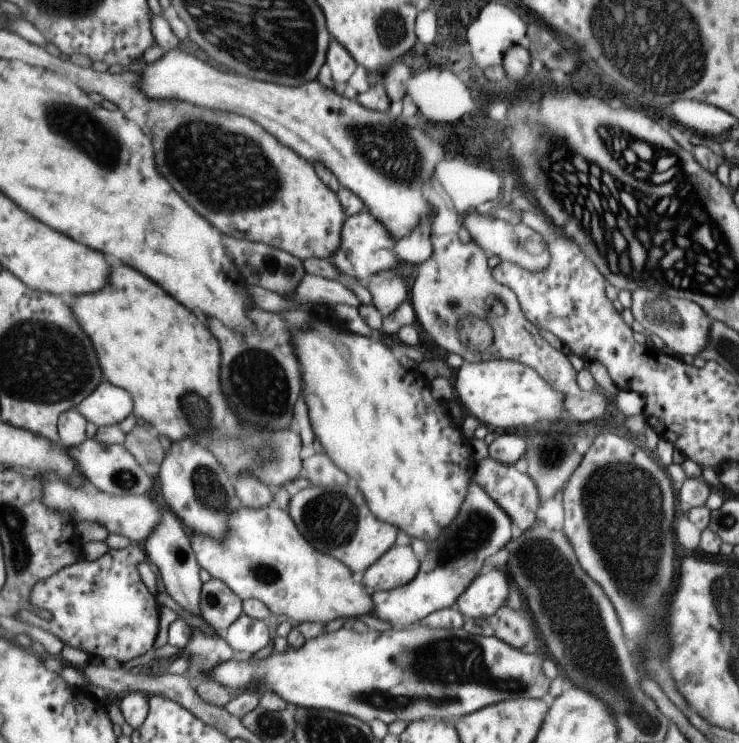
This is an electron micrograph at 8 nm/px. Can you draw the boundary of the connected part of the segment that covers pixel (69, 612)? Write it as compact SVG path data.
M140 542L131 543L130 548L110 549L103 557L90 562L83 560L71 567L64 568L51 579L43 580L32 592L32 608L20 612L17 618L27 624L38 626L59 637L65 646L88 652L90 656L116 658L123 663L148 654L160 634L161 604L152 590L146 586L140 574L140 564L148 560L146 550Z

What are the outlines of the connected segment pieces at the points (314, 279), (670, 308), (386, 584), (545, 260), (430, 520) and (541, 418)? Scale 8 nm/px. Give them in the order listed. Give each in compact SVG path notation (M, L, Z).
M306 272L306 278L302 278L302 284L298 284L298 294L292 298L294 302L314 302L314 304L328 304L328 306L336 306L336 304L346 304L346 306L354 306L359 308L362 302L352 294L352 290L345 286L344 283L336 282L336 280L328 280L317 275Z
M645 290L631 292L631 312L634 320L638 320L646 332L654 333L660 340L681 356L701 356L711 343L711 317L696 304L688 300L671 298L663 300L648 294Z
M395 546L367 571L362 583L370 592L398 588L414 580L421 566L410 546Z
M474 212L474 214L470 214L470 216L466 218L466 222L464 222L464 226L470 230L472 238L478 240L476 244L484 250L487 256L498 256L500 262L512 262L512 264L523 265L523 268L528 269L528 272L542 272L542 270L550 264L551 257L549 246L544 242L542 235L524 223L512 224L508 222L508 220L504 222L504 218L500 220L500 218L490 216L491 213L492 212L486 212L484 216L480 216L480 214Z
M314 322L312 330L296 334L294 342L300 366L304 368L304 396L312 430L332 462L364 488L364 496L368 496L368 504L372 504L377 518L396 524L396 528L412 538L422 538L425 542L438 540L440 528L446 528L458 516L476 464L472 446L432 398L426 378L420 372L406 372L384 344L340 332L326 322Z
M492 359L489 361L476 362L476 364L463 364L457 370L456 382L453 386L458 392L460 404L468 415L475 416L479 422L484 422L488 428L502 428L502 430L524 430L530 432L530 428L518 428L522 424L538 424L538 422L552 422L558 420L562 414L562 408L566 410L567 397L564 392L560 392L554 385L551 385L543 377L526 364L520 361L506 359Z

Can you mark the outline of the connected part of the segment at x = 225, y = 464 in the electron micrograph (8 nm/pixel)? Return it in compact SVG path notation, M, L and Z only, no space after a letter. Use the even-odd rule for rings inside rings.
M118 264L112 272L112 284L104 288L104 292L84 294L75 298L72 310L76 312L76 320L84 326L84 330L92 336L96 348L99 349L105 378L112 384L126 388L135 397L135 415L143 418L153 426L153 432L166 436L173 444L192 438L198 444L211 449L220 461L224 472L233 480L240 474L252 474L258 482L268 486L282 486L294 480L302 470L300 458L300 438L298 434L286 430L268 430L242 426L234 412L230 412L222 390L220 390L220 346L216 338L210 338L210 330L182 304L176 302L160 284L152 282L142 272Z

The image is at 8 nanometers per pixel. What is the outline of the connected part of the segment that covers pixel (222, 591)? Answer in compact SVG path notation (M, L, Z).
M212 577L201 588L200 614L212 630L226 630L242 614L242 600L225 581Z

